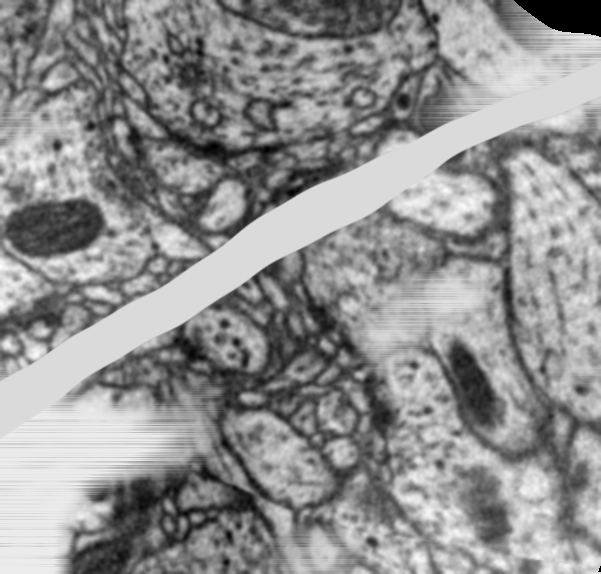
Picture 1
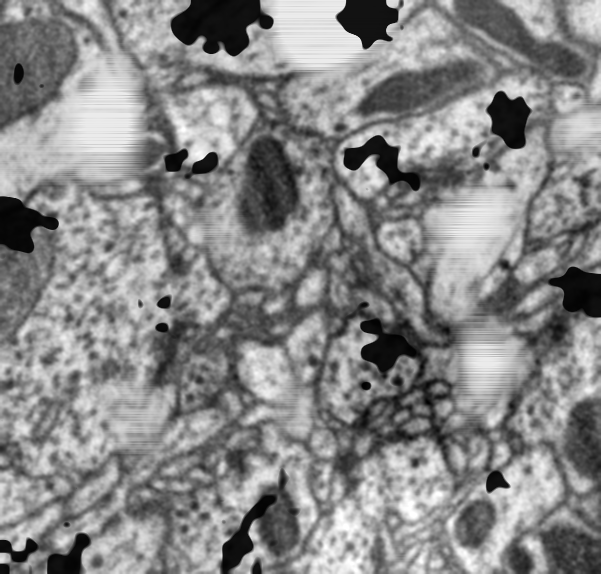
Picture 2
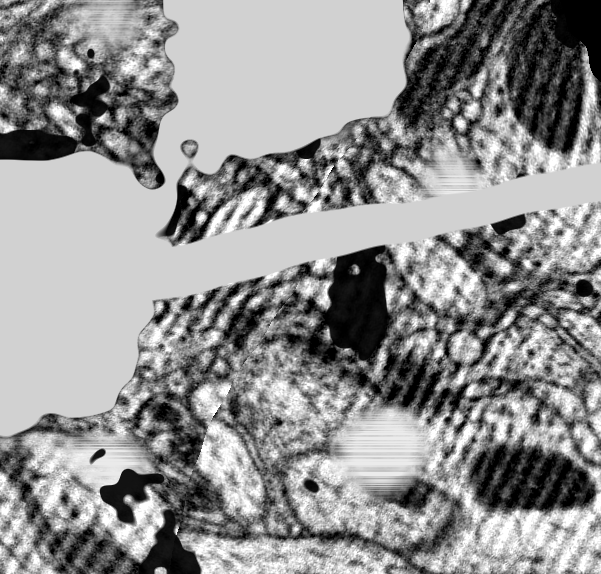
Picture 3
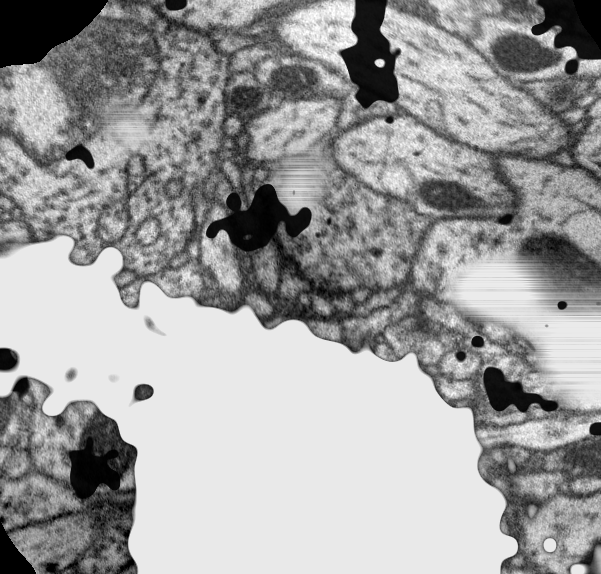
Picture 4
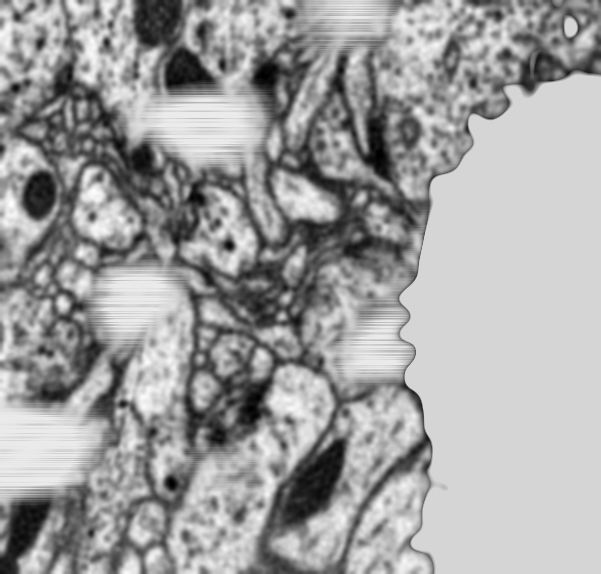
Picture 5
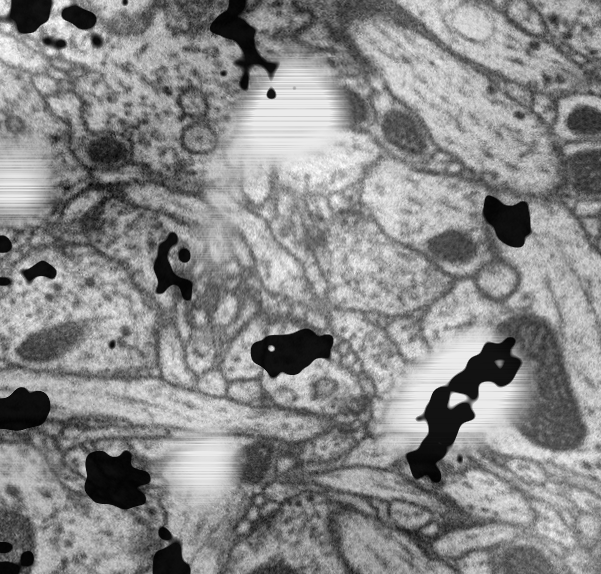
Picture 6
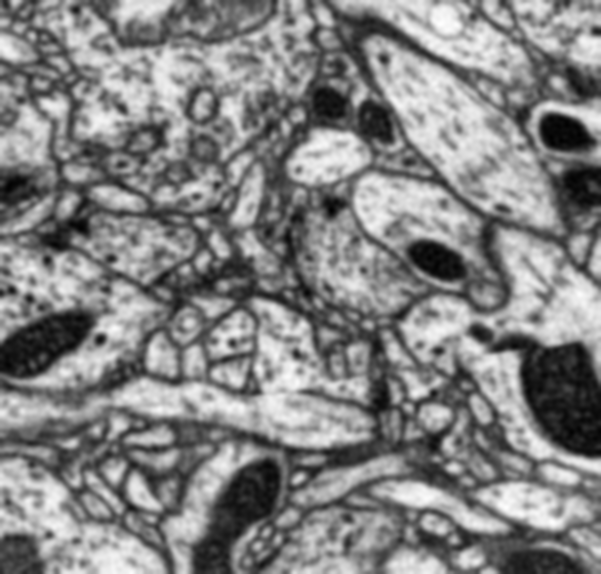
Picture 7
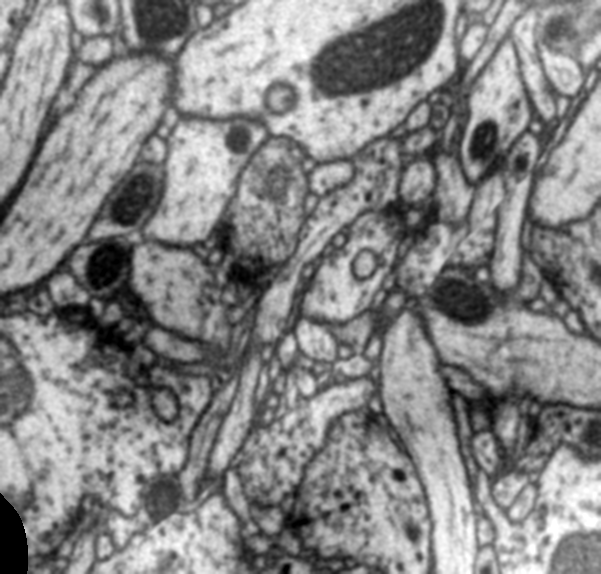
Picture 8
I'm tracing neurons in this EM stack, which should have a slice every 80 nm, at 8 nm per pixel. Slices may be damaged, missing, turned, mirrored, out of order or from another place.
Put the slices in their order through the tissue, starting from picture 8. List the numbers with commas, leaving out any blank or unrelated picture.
8, 6, 7, 4, 3, 1, 5, 2

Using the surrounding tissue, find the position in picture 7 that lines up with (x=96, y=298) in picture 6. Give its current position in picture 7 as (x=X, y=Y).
(x=70, y=298)

